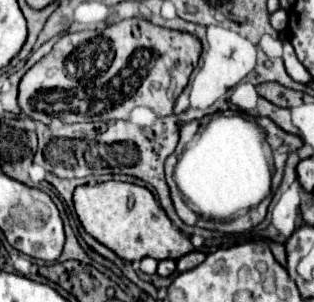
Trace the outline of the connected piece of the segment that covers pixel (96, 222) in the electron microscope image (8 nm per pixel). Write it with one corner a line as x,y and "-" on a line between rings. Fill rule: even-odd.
114,180
96,186
78,186
74,192
74,208
84,230
126,262
146,256
156,260
180,260
184,254
194,252
192,242
182,238
180,230
168,220
148,188
-
130,198
134,200
132,206

